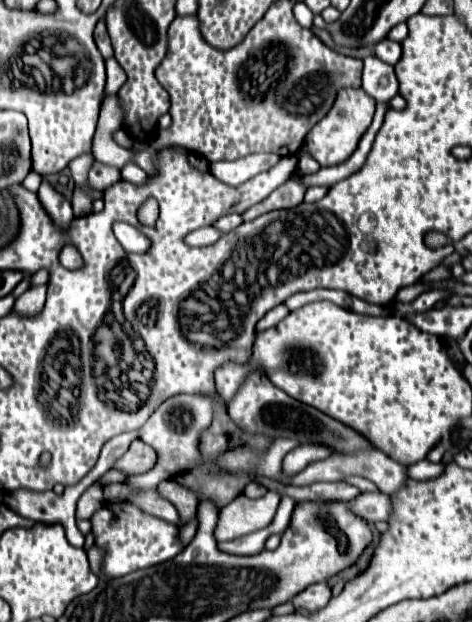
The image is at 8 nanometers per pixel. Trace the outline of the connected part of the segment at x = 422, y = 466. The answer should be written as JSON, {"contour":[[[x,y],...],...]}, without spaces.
{"contour":[[[419,460],[407,470],[407,474],[415,480],[433,480],[443,472],[445,472],[445,464],[431,464],[429,460]]]}

